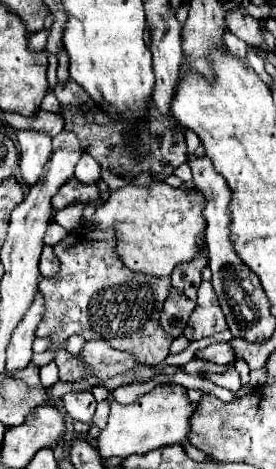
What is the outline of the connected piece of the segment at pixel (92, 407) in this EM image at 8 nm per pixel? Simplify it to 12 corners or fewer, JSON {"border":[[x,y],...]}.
{"border":[[71,391],[62,398],[68,416],[92,422],[96,400],[91,391]]}

